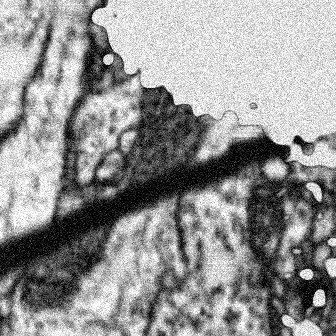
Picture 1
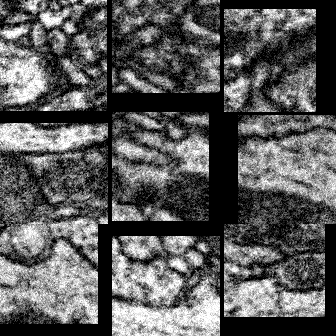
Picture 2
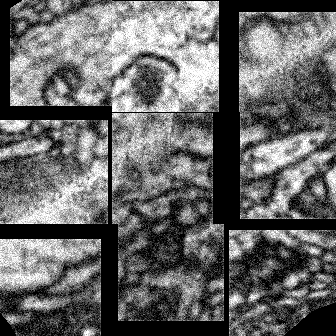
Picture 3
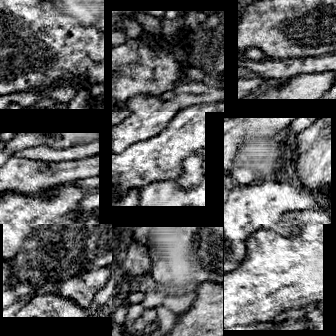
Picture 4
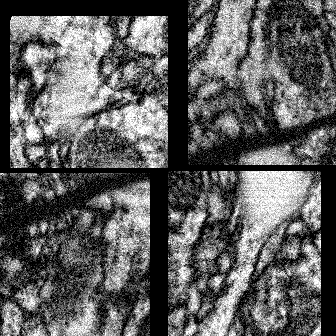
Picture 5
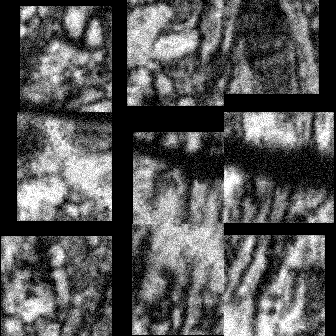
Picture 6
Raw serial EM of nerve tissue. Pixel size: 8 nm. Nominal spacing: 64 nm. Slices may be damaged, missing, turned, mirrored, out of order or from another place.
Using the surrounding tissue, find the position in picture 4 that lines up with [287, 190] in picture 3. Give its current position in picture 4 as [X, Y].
[218, 84]

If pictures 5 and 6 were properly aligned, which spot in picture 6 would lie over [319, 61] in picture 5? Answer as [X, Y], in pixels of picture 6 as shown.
[284, 37]

